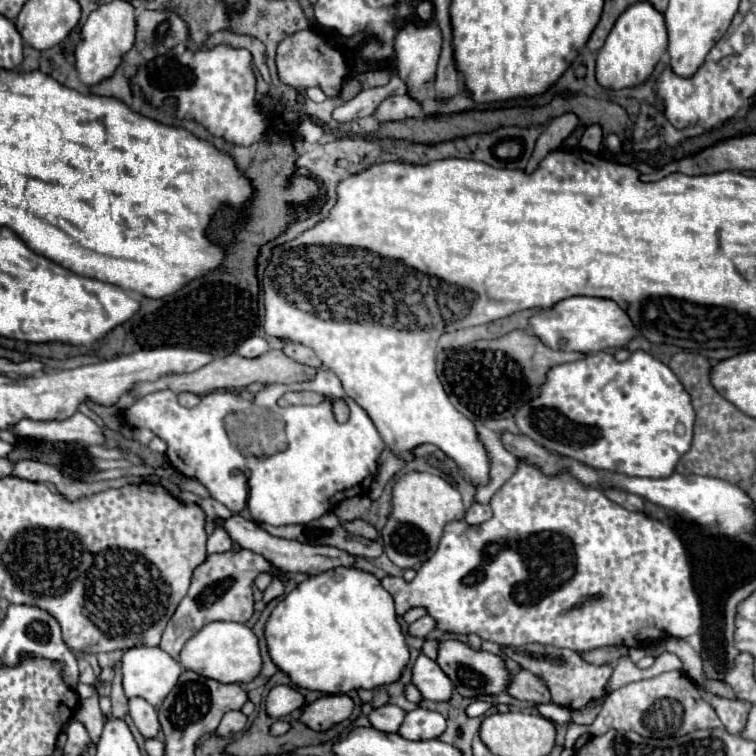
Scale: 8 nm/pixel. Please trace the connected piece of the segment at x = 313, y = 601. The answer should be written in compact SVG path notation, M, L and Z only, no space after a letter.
M338 566L302 580L276 604L264 624L264 636L272 662L288 674L294 684L324 694L346 694L352 688L372 690L386 686L400 680L400 674L410 660L402 628L396 620L394 598L382 588L374 574L346 566Z

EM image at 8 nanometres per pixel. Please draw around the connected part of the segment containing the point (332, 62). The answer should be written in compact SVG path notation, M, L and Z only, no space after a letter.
M302 30L302 32L296 32L294 36L288 36L278 46L276 66L278 66L280 80L284 84L290 84L294 88L318 86L324 90L328 98L336 98L340 94L342 80L346 74L346 64L344 64L342 54L312 30Z

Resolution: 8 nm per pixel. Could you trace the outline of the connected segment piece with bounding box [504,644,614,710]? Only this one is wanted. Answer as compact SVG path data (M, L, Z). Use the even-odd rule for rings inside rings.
M526 644L526 646L506 648L504 656L510 660L516 660L522 668L534 672L536 676L542 676L550 686L552 702L560 704L564 708L570 708L570 710L580 710L592 698L604 694L604 688L614 670L614 666L610 666L610 664L594 666L594 664L584 662L578 652L572 652L566 648L554 648L554 646L546 646L546 644Z

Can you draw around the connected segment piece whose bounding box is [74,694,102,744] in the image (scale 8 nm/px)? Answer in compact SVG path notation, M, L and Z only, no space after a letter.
M98 694L82 700L80 710L76 712L74 718L80 720L86 726L92 742L96 744L98 742L98 732L102 730L102 712L100 712L100 706L98 706Z

